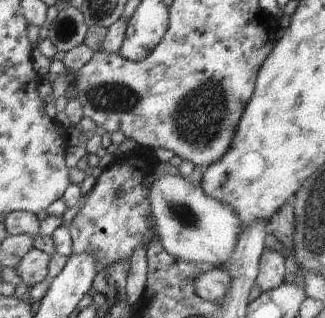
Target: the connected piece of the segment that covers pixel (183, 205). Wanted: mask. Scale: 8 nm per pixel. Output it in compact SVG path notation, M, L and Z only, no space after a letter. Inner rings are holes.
M161 175L150 185L149 201L161 245L177 259L196 262L210 262L214 268L223 268L226 259L235 252L241 226L238 215L225 204L209 197L200 188L185 180L182 175Z

